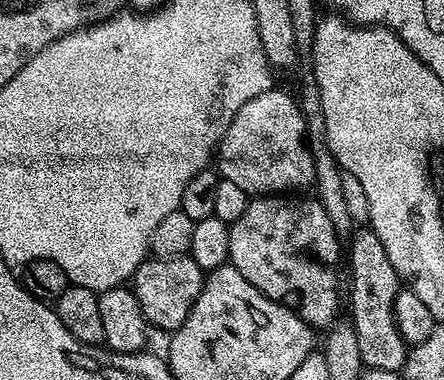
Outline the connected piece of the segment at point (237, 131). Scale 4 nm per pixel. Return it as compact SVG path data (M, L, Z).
M267 87L256 99L248 99L248 103L236 111L228 131L224 131L216 150L216 169L221 180L236 183L247 195L290 195L298 191L294 189L309 190L315 184L313 156L307 144L305 117L299 102L274 87Z

